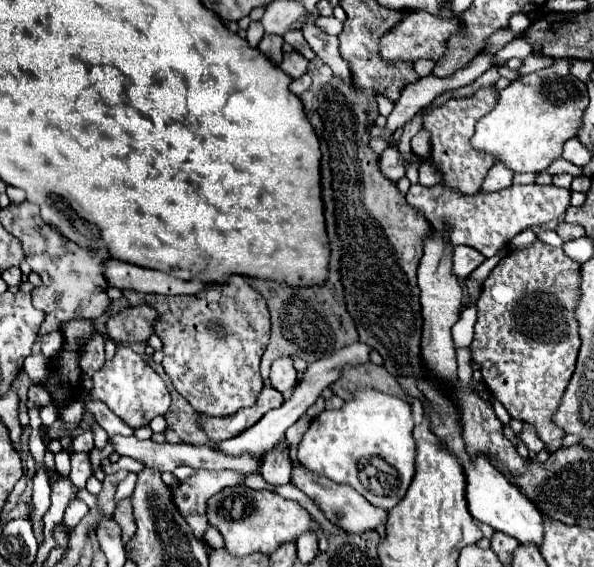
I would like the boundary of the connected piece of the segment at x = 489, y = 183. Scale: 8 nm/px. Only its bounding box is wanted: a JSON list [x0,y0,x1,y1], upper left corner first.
[480,163,514,193]

